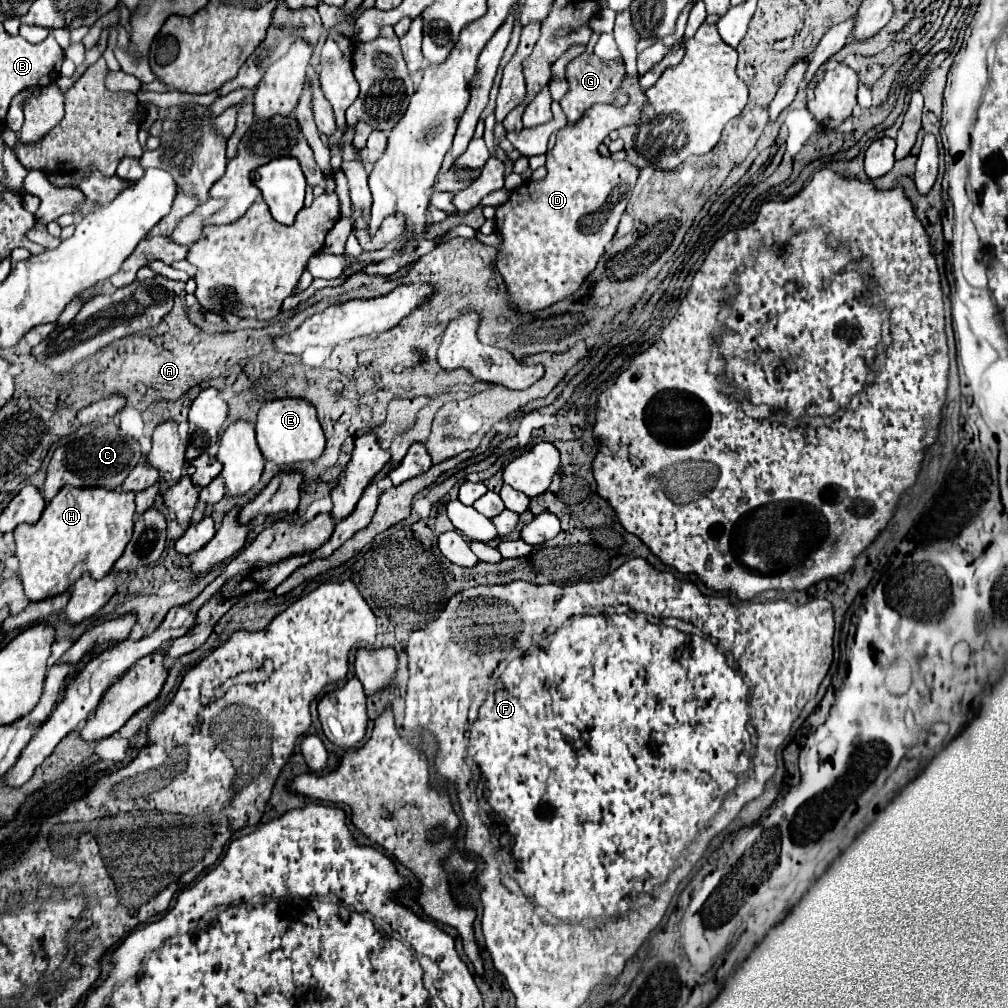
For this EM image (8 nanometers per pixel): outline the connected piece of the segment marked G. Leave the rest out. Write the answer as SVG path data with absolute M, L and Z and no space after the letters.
M585 52L585 54L573 58L567 64L567 70L565 70L565 80L569 84L569 92L561 98L561 108L567 114L567 120L569 122L579 120L579 116L583 116L583 112L587 108L591 108L593 104L597 104L597 102L601 102L601 104L613 104L613 102L619 104L617 92L619 92L625 78L627 78L627 72L625 72L625 64L621 60L603 62L593 52L591 54Z

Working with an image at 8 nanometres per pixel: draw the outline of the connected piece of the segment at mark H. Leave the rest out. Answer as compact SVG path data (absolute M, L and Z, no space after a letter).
M63 486L47 504L37 524L19 524L19 528L15 528L15 554L19 558L19 576L27 598L37 602L57 596L85 572L93 578L107 576L133 536L133 500L135 492L119 488Z

